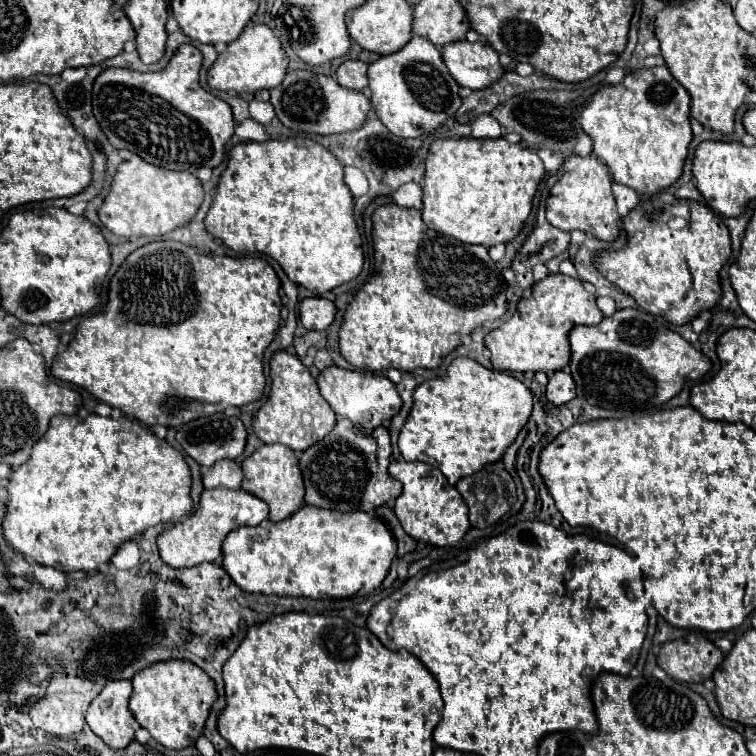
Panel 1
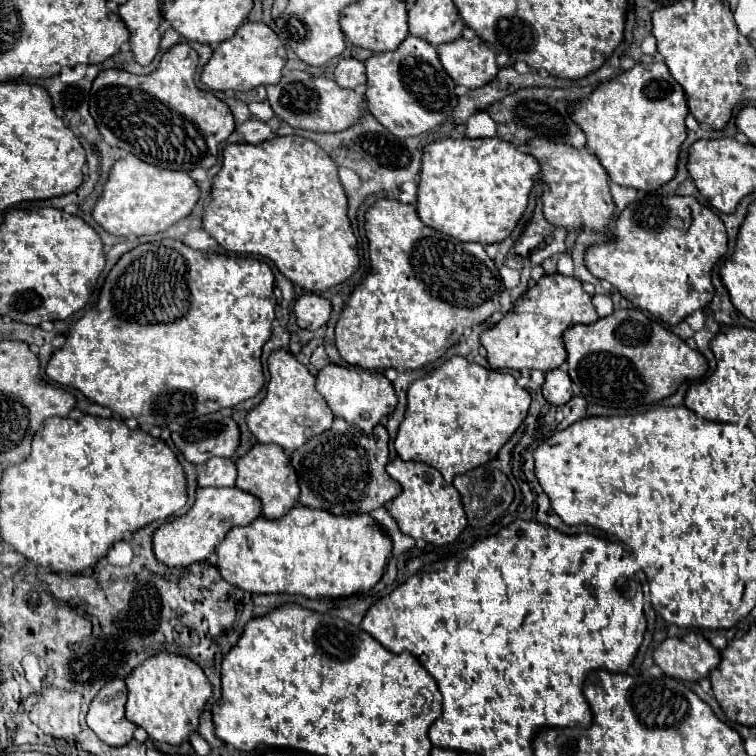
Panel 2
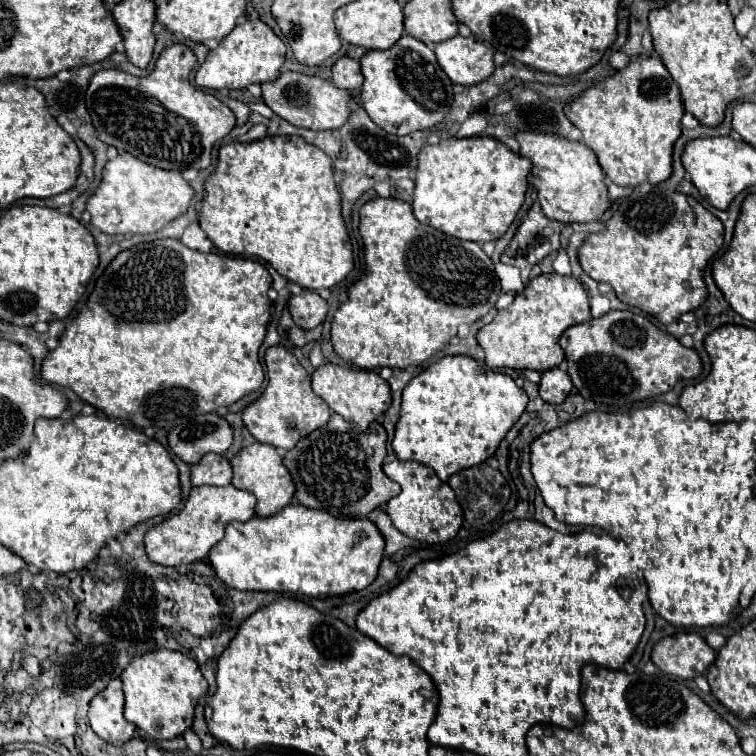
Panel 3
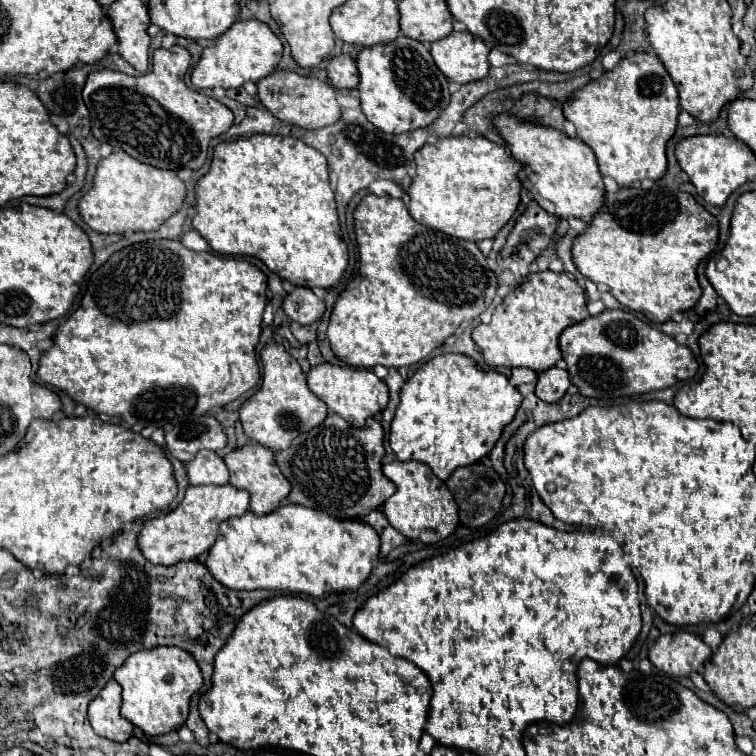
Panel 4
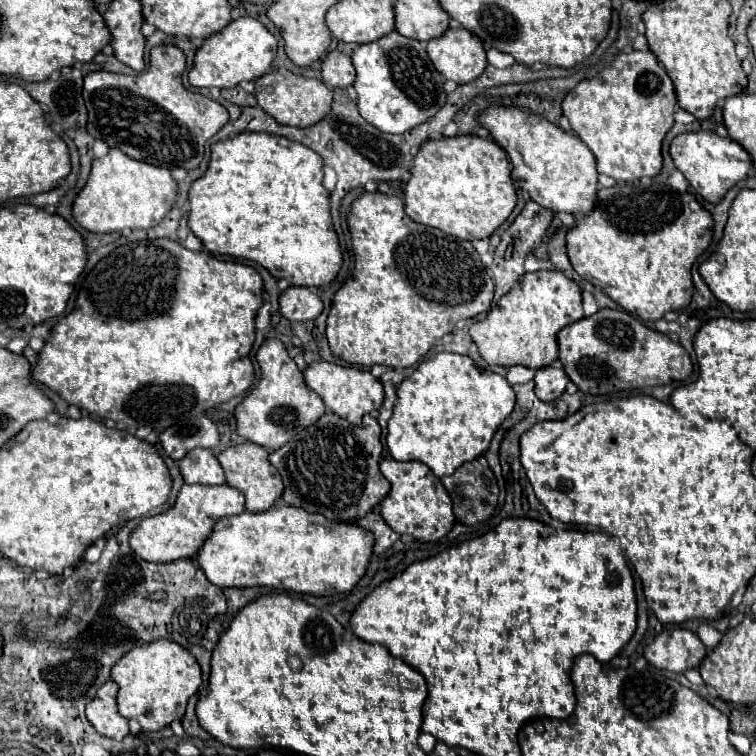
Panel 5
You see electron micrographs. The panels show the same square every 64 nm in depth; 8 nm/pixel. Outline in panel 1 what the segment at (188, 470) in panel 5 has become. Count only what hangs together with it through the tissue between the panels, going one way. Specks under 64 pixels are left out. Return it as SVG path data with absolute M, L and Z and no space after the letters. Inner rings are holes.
M220 460L216 462L212 468L206 468L202 472L202 480L204 480L204 488L242 488L242 480L244 480L244 472L242 466L236 460Z

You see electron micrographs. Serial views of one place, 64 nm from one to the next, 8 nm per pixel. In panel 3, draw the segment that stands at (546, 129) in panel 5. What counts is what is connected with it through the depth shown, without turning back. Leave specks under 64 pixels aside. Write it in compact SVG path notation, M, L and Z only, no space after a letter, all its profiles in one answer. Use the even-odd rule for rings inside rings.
M520 132L516 136L520 142L520 154L530 158L534 168L528 176L530 184L538 190L538 200L542 212L556 222L574 224L574 222L596 222L600 220L608 208L608 188L606 176L596 160L596 154L586 148L582 142L570 142L560 136L552 134L534 134L534 132Z

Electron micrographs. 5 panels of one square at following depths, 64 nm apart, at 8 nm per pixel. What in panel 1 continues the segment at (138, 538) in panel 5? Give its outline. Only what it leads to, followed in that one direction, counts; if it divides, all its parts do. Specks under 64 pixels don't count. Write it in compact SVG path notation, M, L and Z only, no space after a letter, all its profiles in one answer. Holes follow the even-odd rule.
M228 488L204 490L200 496L198 510L192 516L188 516L184 522L170 526L168 530L164 530L158 536L158 550L160 550L162 560L172 568L190 568L190 566L196 566L202 562L218 562L222 558L222 542L230 530L240 528L240 526L254 526L254 522L262 522L266 518L268 518L268 504L264 504L264 500L248 494L246 490L228 490Z

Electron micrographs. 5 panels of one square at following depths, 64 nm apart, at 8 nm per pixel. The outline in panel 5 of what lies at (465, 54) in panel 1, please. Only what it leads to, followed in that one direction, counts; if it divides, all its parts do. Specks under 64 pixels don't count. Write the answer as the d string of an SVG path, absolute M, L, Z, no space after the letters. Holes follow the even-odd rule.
M450 28L444 36L428 42L428 56L436 70L456 84L476 80L488 66L482 40L466 28Z

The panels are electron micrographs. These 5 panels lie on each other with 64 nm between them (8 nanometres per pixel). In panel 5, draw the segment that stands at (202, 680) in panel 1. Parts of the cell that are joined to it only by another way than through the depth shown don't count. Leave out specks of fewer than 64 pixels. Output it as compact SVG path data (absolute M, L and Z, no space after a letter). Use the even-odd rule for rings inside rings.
M156 640L132 648L120 662L116 662L116 668L112 668L112 680L120 686L120 714L128 720L136 720L146 732L158 732L174 720L182 720L188 698L202 684L202 672L196 658L186 648L176 642Z

